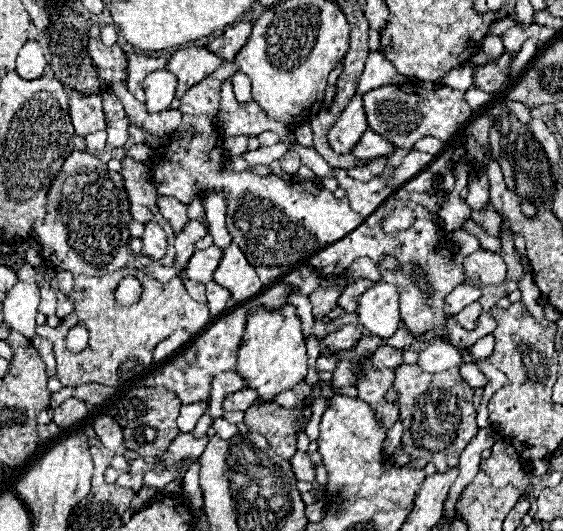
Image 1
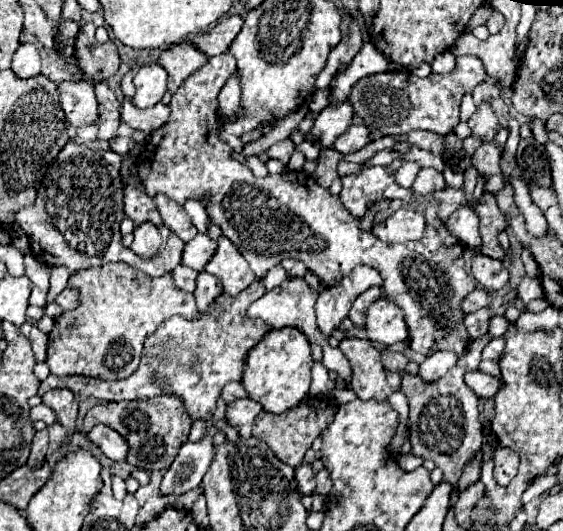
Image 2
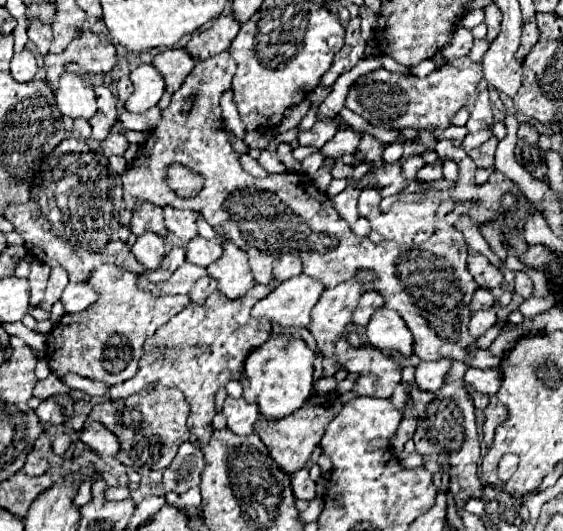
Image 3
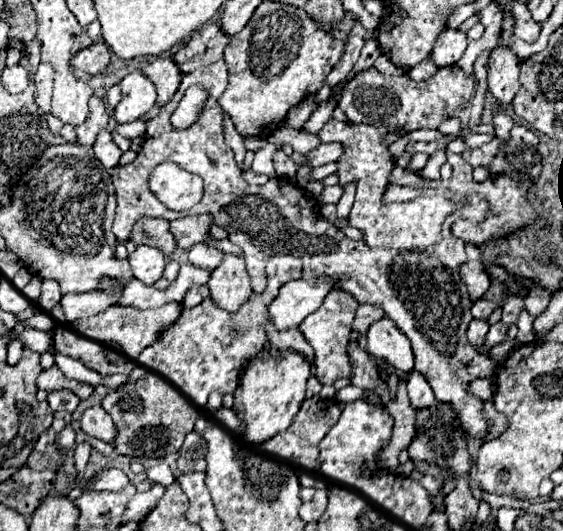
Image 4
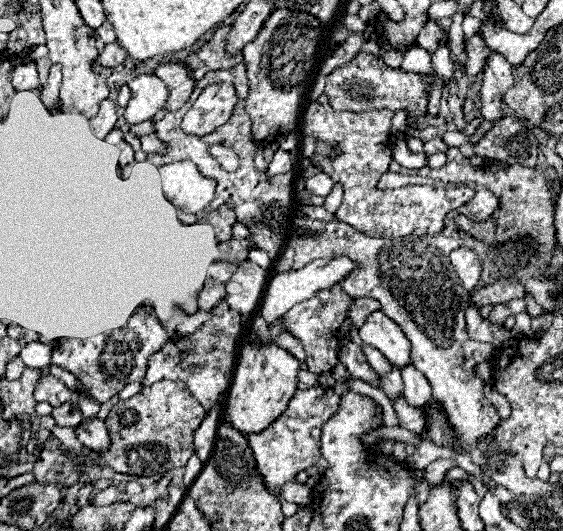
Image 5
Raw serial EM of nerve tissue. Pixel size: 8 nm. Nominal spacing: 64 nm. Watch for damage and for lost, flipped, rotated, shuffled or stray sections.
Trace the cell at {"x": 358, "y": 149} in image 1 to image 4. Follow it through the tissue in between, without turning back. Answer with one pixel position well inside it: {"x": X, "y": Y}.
{"x": 324, "y": 154}

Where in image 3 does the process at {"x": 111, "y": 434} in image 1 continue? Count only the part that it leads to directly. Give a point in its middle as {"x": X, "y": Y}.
{"x": 97, "y": 437}

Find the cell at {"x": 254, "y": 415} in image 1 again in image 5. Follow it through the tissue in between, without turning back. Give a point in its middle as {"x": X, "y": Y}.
{"x": 294, "y": 443}

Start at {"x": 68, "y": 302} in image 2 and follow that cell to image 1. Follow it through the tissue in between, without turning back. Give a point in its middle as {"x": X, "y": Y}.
{"x": 66, "y": 306}

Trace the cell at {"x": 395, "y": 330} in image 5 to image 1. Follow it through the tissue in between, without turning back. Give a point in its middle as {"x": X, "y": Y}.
{"x": 378, "y": 313}

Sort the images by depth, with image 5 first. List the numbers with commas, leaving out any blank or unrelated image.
5, 4, 3, 2, 1

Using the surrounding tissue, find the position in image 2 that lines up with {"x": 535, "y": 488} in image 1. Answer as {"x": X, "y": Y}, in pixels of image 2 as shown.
{"x": 538, "y": 492}

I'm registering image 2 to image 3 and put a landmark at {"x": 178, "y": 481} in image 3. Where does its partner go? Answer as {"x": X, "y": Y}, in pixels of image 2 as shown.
{"x": 178, "y": 481}

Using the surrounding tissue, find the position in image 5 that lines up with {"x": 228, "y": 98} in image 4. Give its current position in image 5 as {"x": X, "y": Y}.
{"x": 249, "y": 99}

